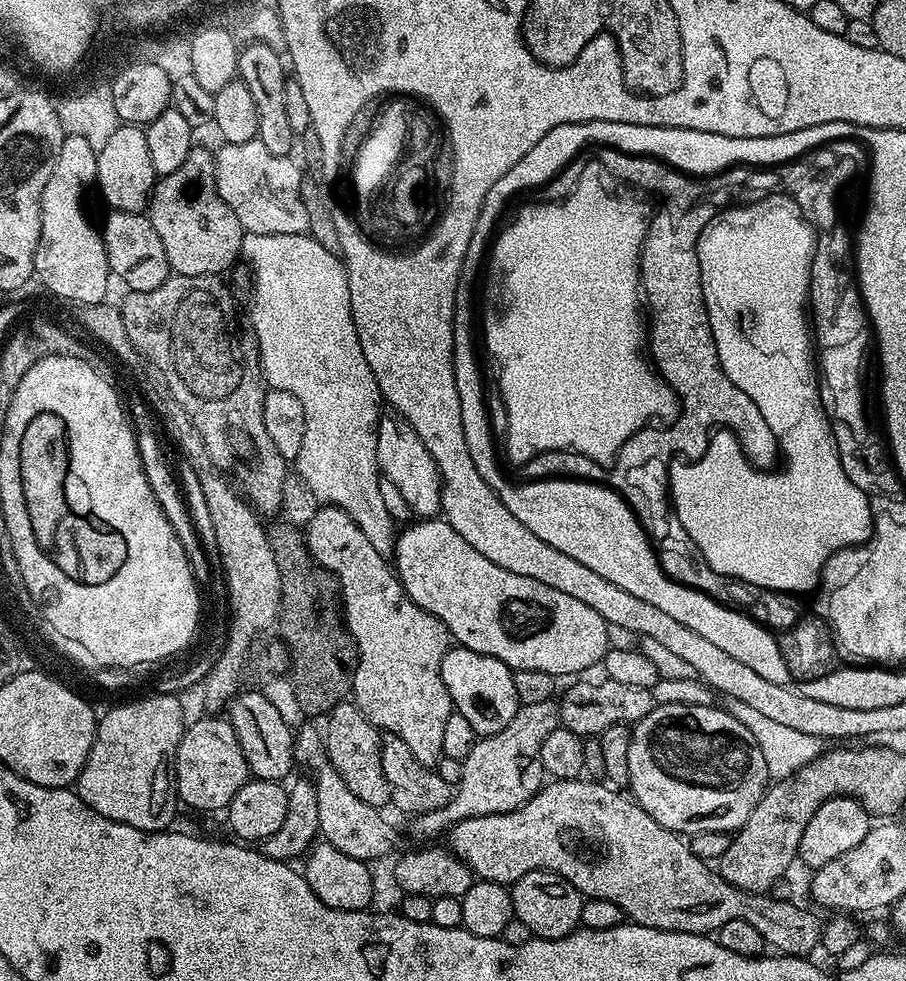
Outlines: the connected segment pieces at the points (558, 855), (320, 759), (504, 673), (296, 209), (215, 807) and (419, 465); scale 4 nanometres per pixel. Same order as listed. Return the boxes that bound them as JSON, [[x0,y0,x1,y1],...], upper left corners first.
[[446,778,822,957],[292,722,397,862],[440,646,518,737],[216,140,308,234],[176,714,250,812],[376,414,442,518]]

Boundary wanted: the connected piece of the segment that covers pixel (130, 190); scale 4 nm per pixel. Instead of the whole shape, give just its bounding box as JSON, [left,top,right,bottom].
[96,123,157,213]

